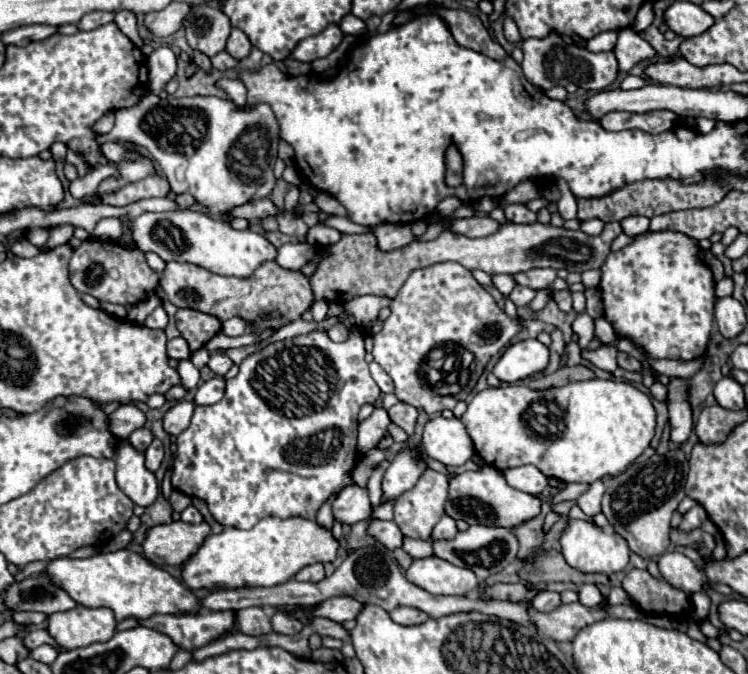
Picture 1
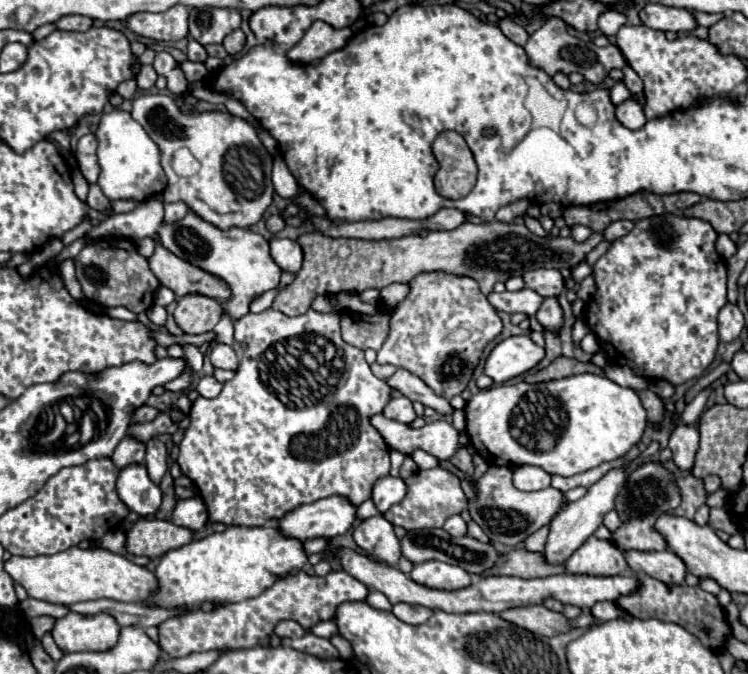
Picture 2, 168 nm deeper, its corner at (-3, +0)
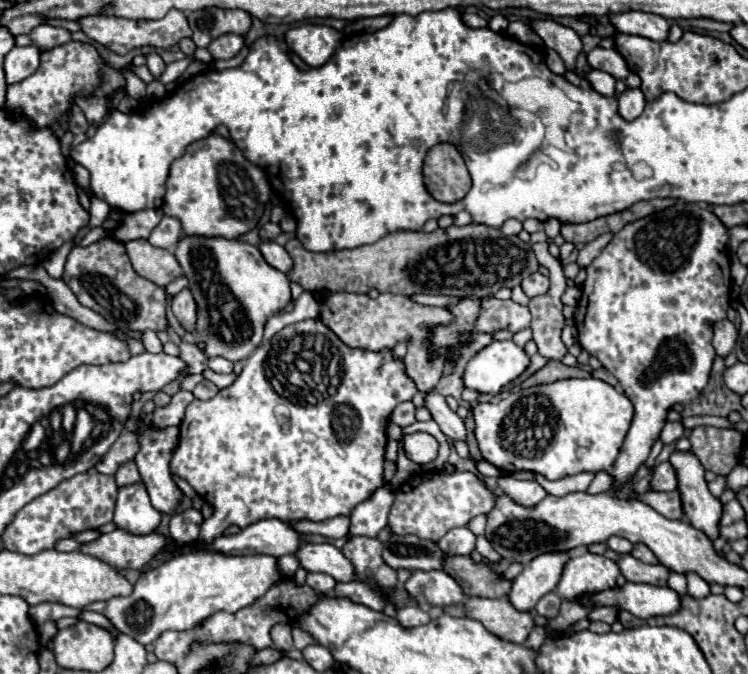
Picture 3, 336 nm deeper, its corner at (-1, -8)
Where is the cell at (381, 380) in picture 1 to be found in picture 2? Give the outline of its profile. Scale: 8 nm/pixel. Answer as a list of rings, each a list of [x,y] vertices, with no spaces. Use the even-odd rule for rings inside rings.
[[[399,368],[399,370],[387,380],[387,384],[389,384],[391,388],[399,390],[401,394],[405,394],[409,400],[421,402],[423,406],[433,408],[437,414],[443,414],[443,416],[445,416],[445,414],[453,414],[453,408],[451,408],[451,404],[449,404],[447,398],[437,396],[423,380],[419,380],[419,376],[411,374],[411,372],[403,370],[403,368]]]

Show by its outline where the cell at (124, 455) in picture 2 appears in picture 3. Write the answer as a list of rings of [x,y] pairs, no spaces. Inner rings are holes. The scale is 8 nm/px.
[[[133,460],[121,464],[121,466],[117,468],[117,472],[115,472],[115,482],[117,482],[119,486],[135,484],[135,482],[139,482],[139,480],[141,480],[141,476],[139,476],[139,470],[137,470],[137,466],[135,466]]]

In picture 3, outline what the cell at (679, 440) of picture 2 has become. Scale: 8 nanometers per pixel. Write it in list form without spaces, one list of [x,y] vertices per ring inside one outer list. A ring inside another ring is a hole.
[[[675,450],[669,462],[677,476],[677,490],[689,524],[703,530],[711,540],[717,538],[717,526],[721,520],[723,504],[709,492],[707,482],[703,478],[705,470],[701,462],[691,450]]]

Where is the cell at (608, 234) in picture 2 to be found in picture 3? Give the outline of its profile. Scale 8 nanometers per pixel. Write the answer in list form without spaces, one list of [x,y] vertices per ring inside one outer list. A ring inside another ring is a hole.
[[[601,234],[597,240],[593,240],[593,242],[589,242],[589,244],[585,244],[581,250],[579,250],[579,256],[577,256],[577,264],[579,266],[583,266],[583,268],[587,268],[589,264],[591,264],[591,260],[611,242],[611,238],[613,238],[613,234]]]

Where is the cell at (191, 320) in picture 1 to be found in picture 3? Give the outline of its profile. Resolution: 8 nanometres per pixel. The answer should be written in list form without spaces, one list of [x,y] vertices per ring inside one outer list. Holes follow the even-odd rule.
[[[189,288],[181,290],[177,296],[171,298],[171,308],[173,308],[173,314],[179,320],[179,324],[187,332],[195,332],[195,324],[197,324],[197,304],[195,304],[193,294],[191,294]]]

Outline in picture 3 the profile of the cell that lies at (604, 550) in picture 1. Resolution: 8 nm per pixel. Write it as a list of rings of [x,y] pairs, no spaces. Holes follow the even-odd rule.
[[[583,552],[565,564],[557,592],[565,600],[575,600],[577,596],[583,596],[587,592],[615,588],[617,576],[619,566],[611,558]]]

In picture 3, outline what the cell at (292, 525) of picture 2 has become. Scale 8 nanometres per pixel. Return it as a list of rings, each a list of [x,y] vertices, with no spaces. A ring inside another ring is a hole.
[[[269,518],[247,526],[239,534],[221,536],[201,548],[217,548],[225,554],[269,554],[279,558],[297,552],[301,546],[301,532],[297,532],[285,520]]]

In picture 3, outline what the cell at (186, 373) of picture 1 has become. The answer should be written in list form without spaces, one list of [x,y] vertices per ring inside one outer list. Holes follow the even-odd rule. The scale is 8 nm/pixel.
[[[153,330],[143,332],[143,346],[147,348],[147,352],[155,352],[155,354],[163,350],[163,344],[161,344],[161,340],[157,338],[157,334]]]

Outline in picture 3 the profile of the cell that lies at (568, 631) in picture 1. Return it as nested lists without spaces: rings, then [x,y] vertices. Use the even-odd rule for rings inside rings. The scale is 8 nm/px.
[[[507,596],[495,600],[469,598],[465,610],[469,618],[479,620],[489,632],[515,644],[525,644],[531,630],[535,628],[533,614],[513,608]]]

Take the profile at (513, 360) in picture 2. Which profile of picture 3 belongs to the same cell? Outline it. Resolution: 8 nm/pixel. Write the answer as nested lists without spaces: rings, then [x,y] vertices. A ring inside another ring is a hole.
[[[503,340],[503,342],[493,342],[489,346],[485,346],[465,368],[465,386],[479,390],[483,394],[499,394],[499,390],[513,382],[517,376],[521,376],[525,372],[525,368],[529,366],[529,356],[525,354],[523,348],[519,348],[513,340]]]

